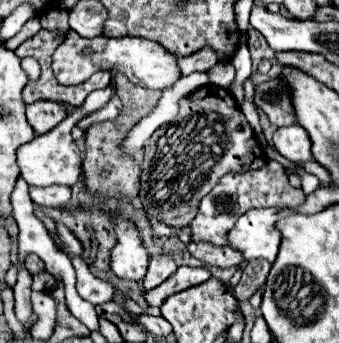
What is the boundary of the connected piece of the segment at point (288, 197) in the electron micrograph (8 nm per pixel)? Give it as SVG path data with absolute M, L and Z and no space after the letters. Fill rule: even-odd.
M268 160L266 166L250 172L236 172L226 174L220 178L220 182L202 198L196 218L192 220L192 240L194 242L210 242L216 246L228 244L226 232L236 224L236 220L252 210L262 206L284 206L284 208L298 208L306 200L306 194L302 188L292 188L288 182L288 176L284 172L284 166L276 160Z

